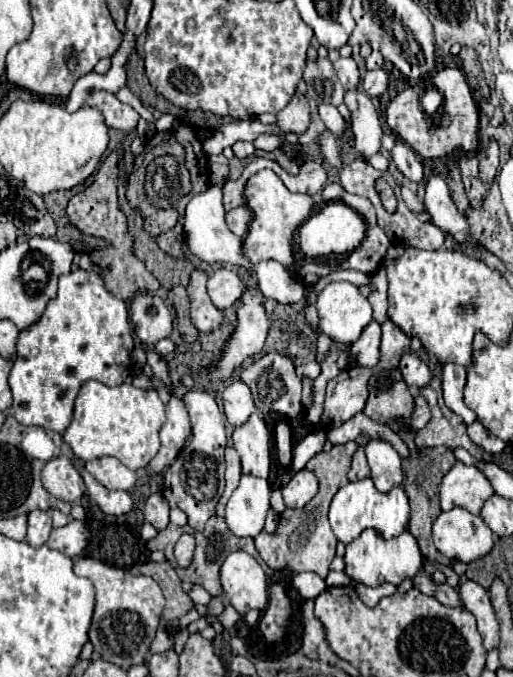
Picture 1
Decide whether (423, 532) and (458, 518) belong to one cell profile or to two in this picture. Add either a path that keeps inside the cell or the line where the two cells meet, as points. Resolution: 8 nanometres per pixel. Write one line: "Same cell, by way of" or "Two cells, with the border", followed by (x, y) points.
Two cells, with the border (443, 512), (434, 521), (432, 531), (433, 542), (436, 549), (452, 563)

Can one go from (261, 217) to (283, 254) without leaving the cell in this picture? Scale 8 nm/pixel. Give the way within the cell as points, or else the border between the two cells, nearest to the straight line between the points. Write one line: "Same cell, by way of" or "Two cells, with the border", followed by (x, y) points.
Same cell, by way of (278, 231)

